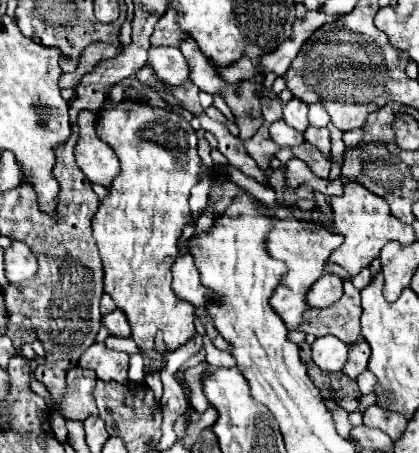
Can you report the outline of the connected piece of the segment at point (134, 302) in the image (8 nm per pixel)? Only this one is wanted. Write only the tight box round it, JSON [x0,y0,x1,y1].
[91,102,201,374]

